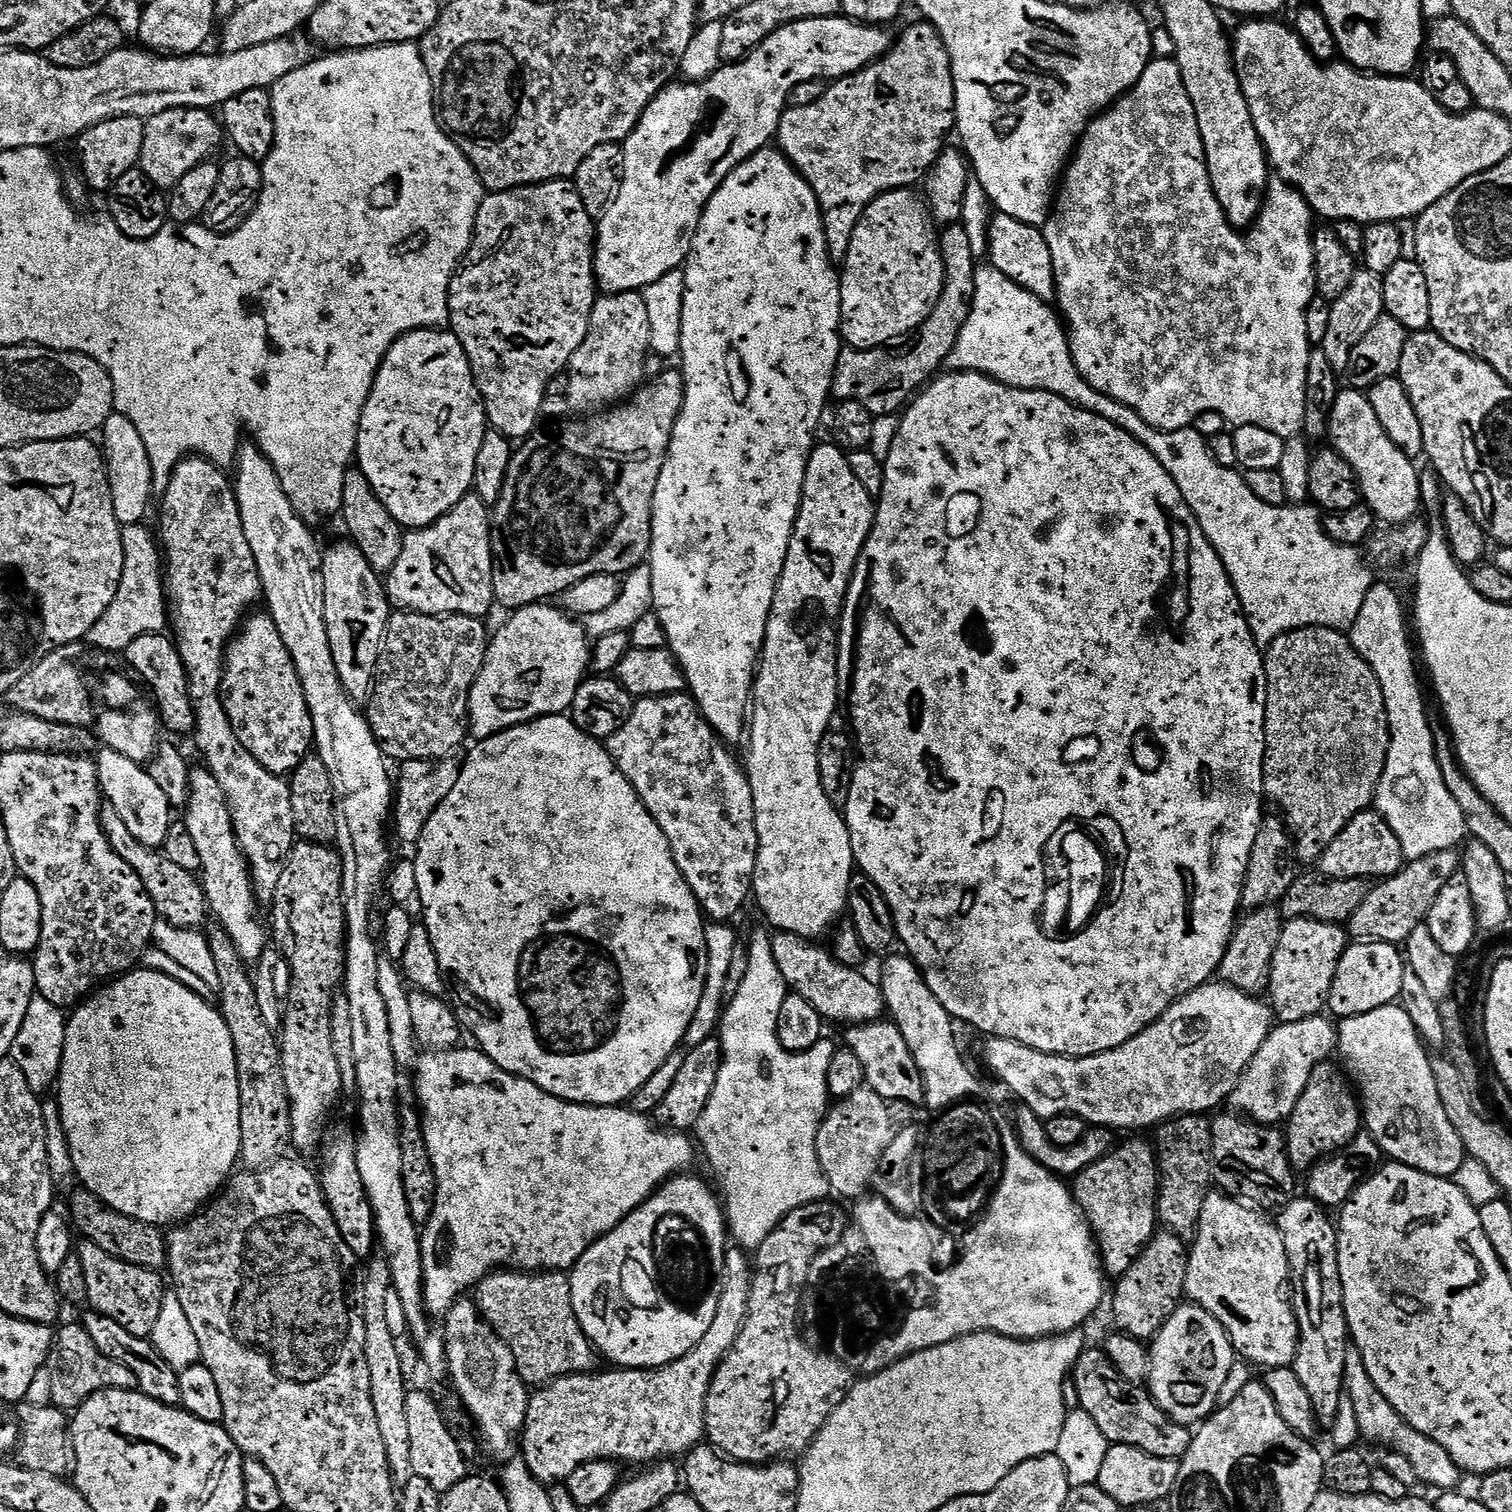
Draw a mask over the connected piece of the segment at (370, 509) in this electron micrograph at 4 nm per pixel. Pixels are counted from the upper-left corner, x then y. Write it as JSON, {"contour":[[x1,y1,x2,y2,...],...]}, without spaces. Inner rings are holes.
{"contour":[[359,466,349,467,348,473,344,475,344,485,342,486,342,506,340,507,344,524,348,527,347,535,352,543,362,550,366,562,375,572,387,574,394,570,394,562,398,562,398,557,402,555,402,542,404,541,405,529,396,521,394,514,382,506,378,494,370,486,366,474,362,474]]}

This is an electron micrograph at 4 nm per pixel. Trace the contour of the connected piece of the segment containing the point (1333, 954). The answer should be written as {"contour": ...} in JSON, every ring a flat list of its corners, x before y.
{"contour":[[1289,920,1285,923,1274,950,1266,993,1279,1023,1302,1022,1302,1018,1318,1016,1325,1011,1338,962,1349,943,1349,933,1339,924,1327,924,1321,920]]}

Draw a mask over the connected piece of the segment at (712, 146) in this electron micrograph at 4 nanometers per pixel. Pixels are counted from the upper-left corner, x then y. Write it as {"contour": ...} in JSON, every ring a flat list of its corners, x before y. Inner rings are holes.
{"contour":[[840,14,795,20,771,32,744,59,725,63,706,79,665,85,648,104,638,126,623,141,624,179,608,209,598,217,594,263,599,291,604,294,640,292,650,282,658,282,662,274,681,267,688,259,704,207,716,188,741,162,773,143,794,86,807,80,828,78,831,72,836,78,861,72,892,47,893,37,884,32,883,27,869,27]]}

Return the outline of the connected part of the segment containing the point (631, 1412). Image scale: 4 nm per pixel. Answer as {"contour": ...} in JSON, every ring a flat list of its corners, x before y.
{"contour":[[728,1306,720,1307,718,1314,714,1314,714,1322,710,1322,710,1330,706,1330,702,1342,698,1342,698,1346,694,1346,694,1350,690,1350,682,1358,670,1362,665,1368,616,1368,615,1370,608,1370,612,1372,600,1372,601,1370,577,1372,575,1376,560,1376,556,1380,550,1381,549,1384,537,1387,528,1398,526,1422,522,1433,522,1444,524,1440,522,1459,531,1470,533,1478,545,1486,551,1486,557,1482,567,1481,568,1476,574,1474,574,1470,578,1470,578,1466,589,1464,595,1460,623,1462,623,1460,640,1460,643,1456,652,1456,648,1458,680,1458,691,1452,697,1444,705,1439,706,1400,710,1394,712,1379,719,1370,721,1362,726,1359,729,1350,734,1346,734,1342,738,1342,738,1334,744,1325,744,1314,745,1309,743,1307,736,1309,728,1308]]}

